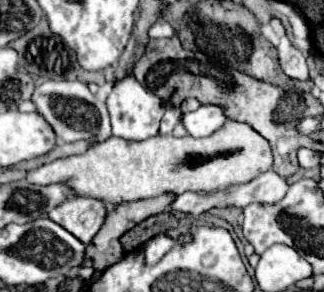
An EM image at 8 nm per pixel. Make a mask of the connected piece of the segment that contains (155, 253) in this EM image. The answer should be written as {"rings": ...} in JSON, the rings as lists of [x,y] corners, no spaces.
{"rings":[[[160,234],[152,240],[148,240],[146,244],[142,244],[142,250],[144,250],[144,256],[146,256],[146,264],[156,264],[172,246],[176,246],[176,240]]]}

